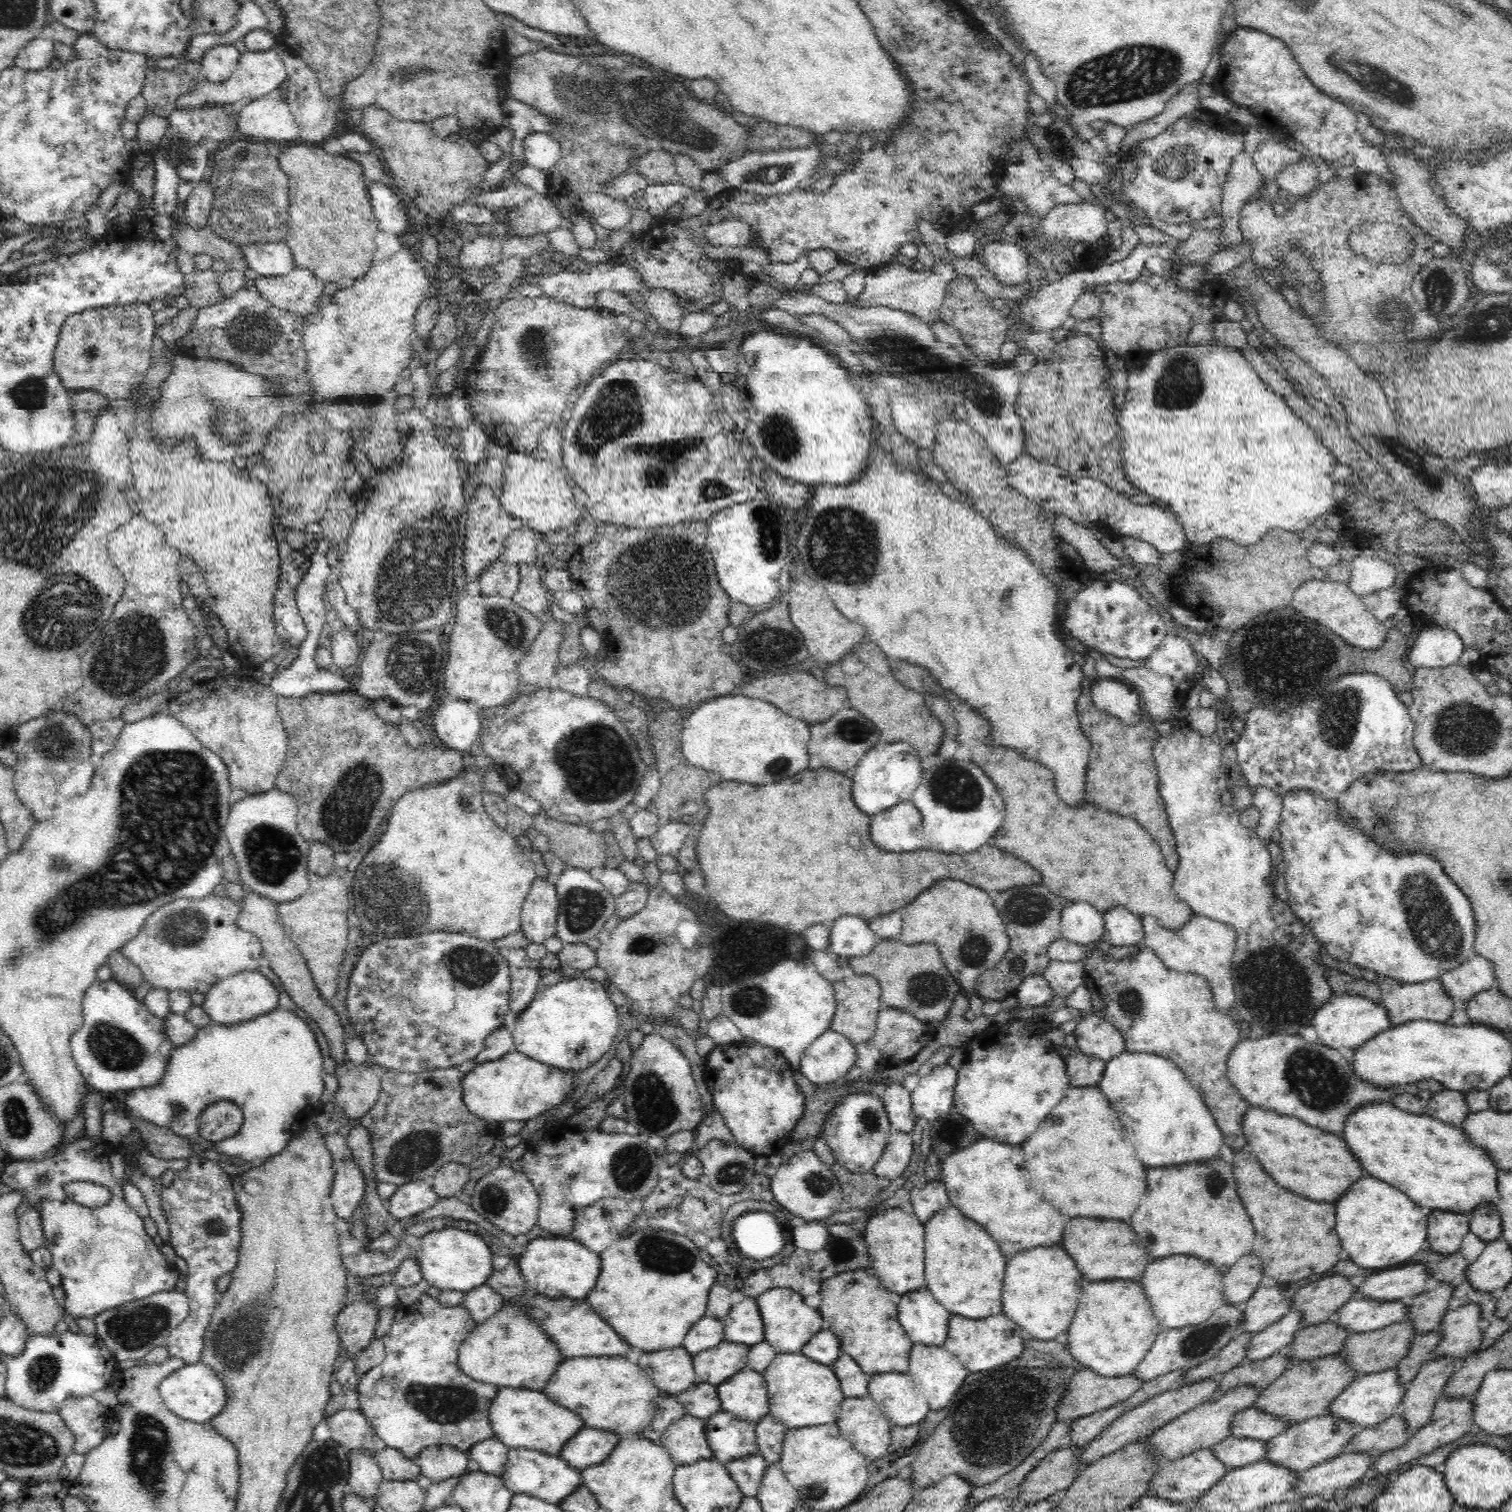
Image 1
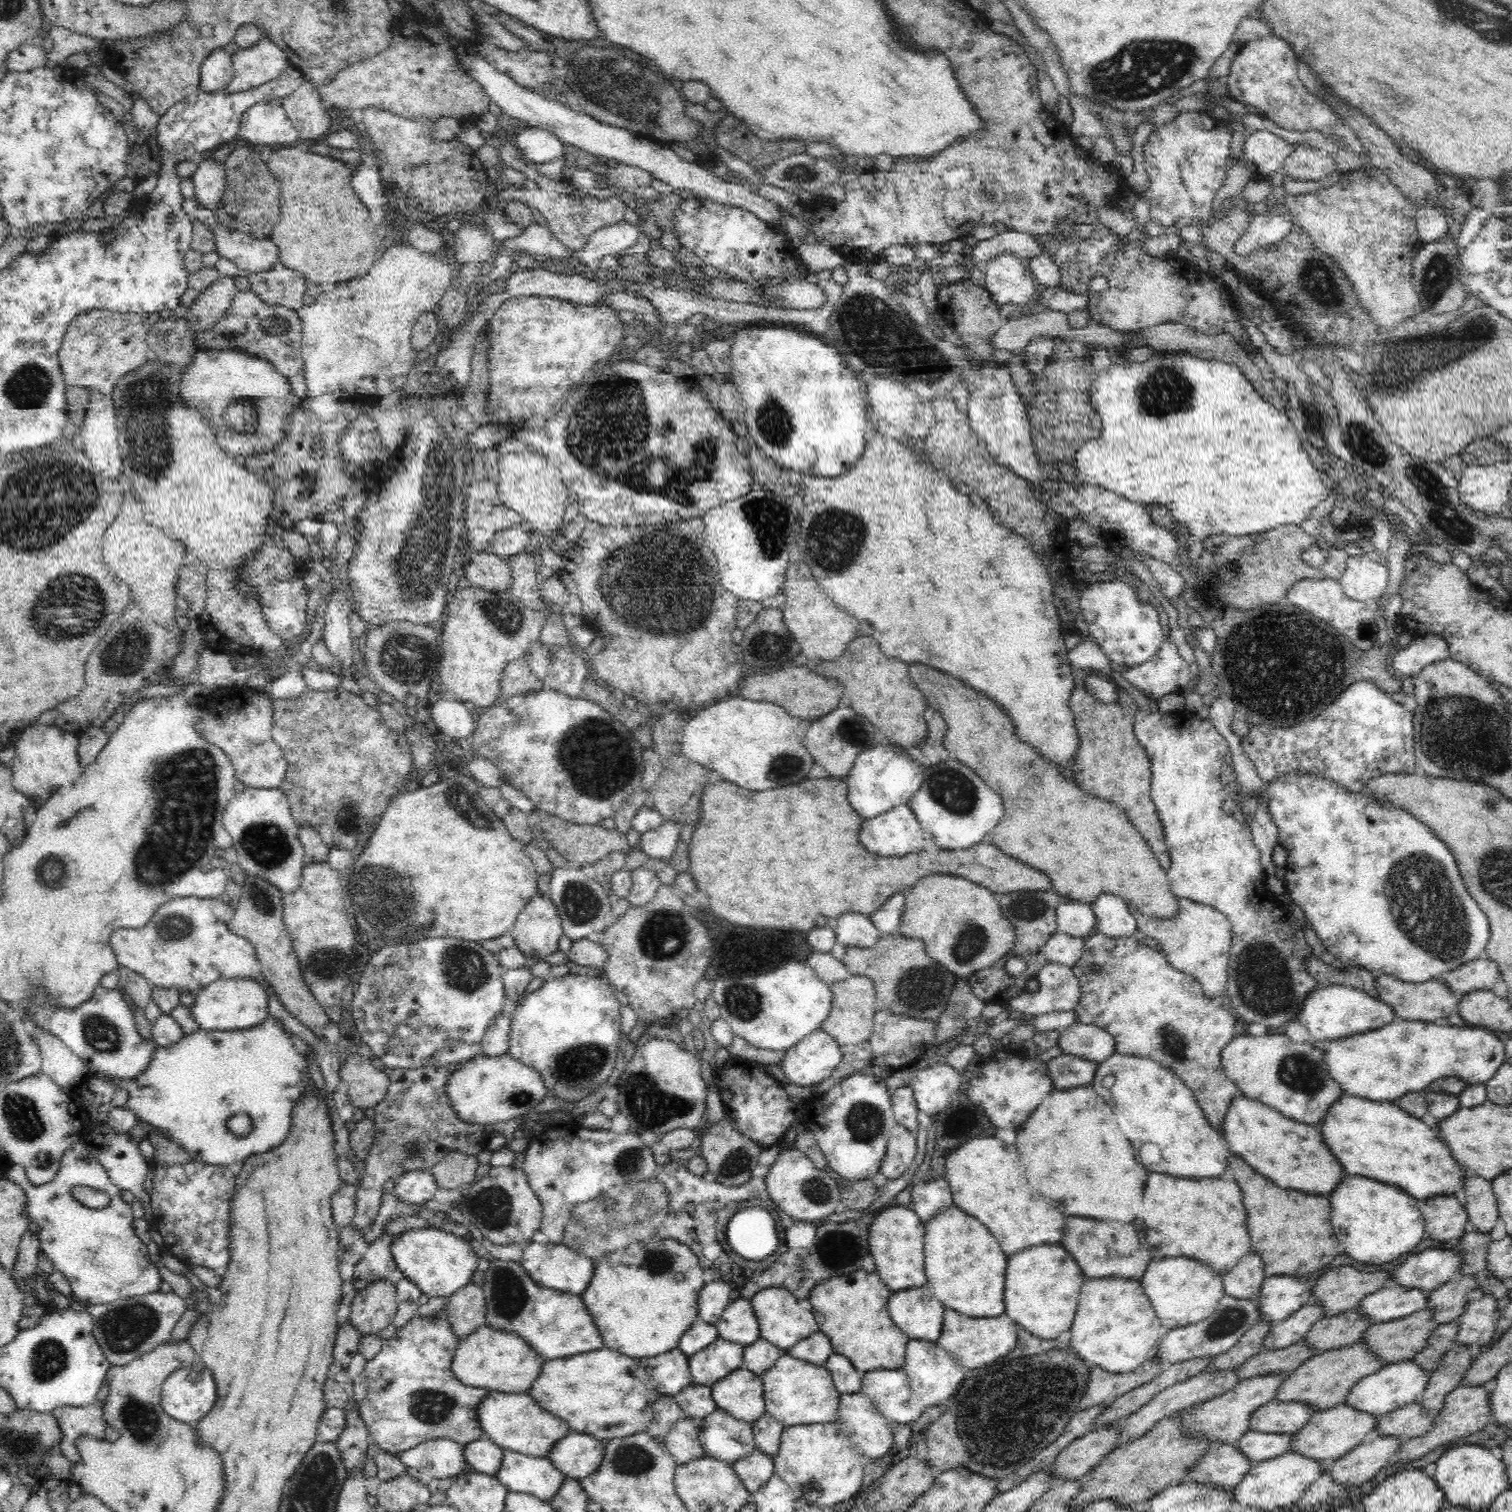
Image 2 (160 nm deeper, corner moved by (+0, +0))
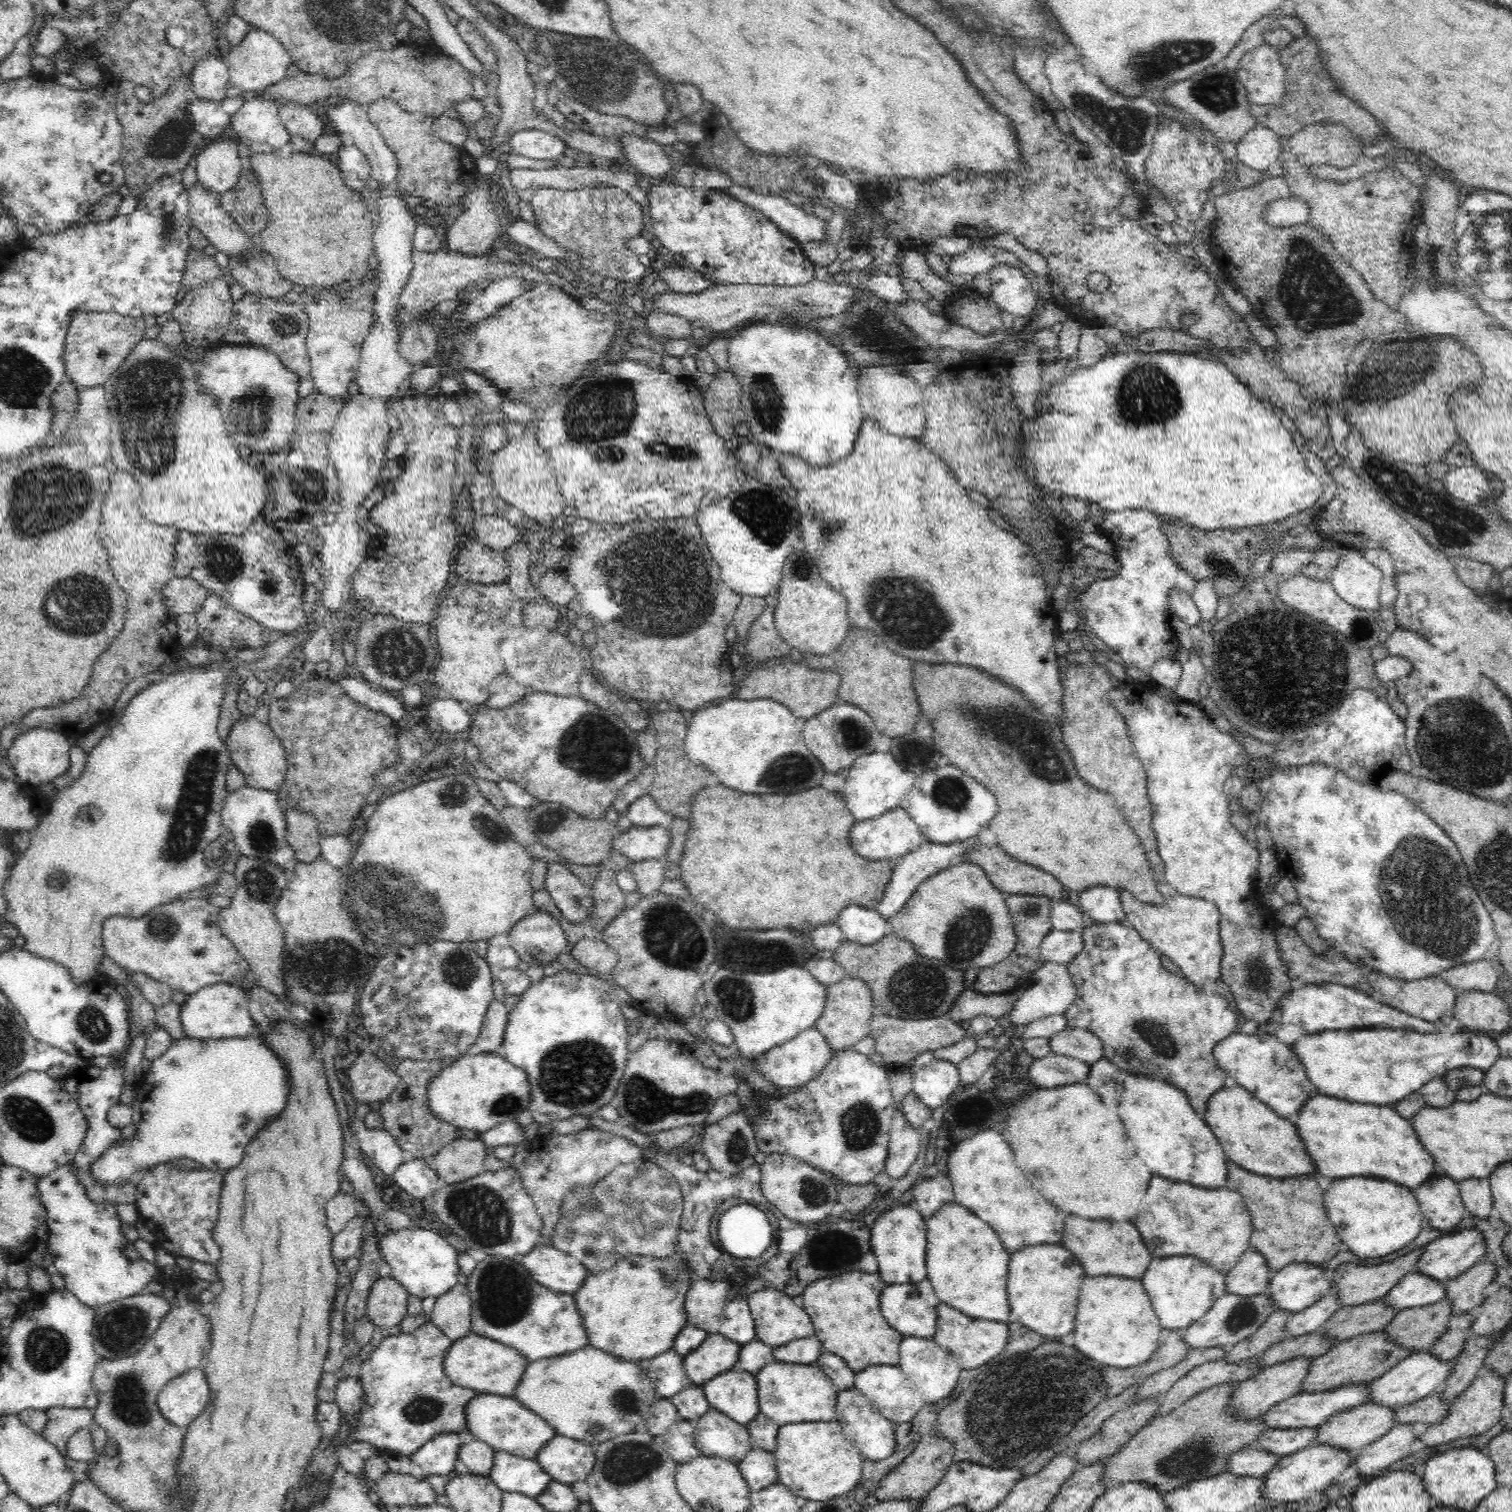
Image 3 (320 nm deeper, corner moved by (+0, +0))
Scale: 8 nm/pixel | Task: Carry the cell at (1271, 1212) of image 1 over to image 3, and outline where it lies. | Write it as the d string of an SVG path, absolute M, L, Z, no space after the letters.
M1230 1162L1226 1188L1232 1188L1244 1196L1254 1222L1250 1244L1268 1260L1271 1273L1292 1263L1320 1265L1338 1254L1342 1242L1332 1228L1326 1210L1322 1208L1322 1188L1318 1188L1318 1180L1314 1176L1276 1180L1272 1176L1258 1176Z

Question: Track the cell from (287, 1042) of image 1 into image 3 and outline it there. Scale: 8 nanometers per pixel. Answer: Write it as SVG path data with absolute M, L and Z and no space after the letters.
M185 1036L174 1041L170 1048L151 1061L150 1068L147 1073L143 1074L142 1078L134 1084L133 1088L135 1092L135 1101L132 1106L134 1112L134 1118L132 1119L132 1124L136 1126L136 1134L130 1139L122 1139L119 1144L110 1145L110 1148L96 1159L91 1164L91 1175L93 1179L102 1184L102 1186L116 1186L116 1184L124 1184L126 1180L131 1180L146 1168L148 1170L158 1164L168 1163L170 1160L176 1159L190 1159L203 1164L203 1168L206 1170L228 1170L228 1168L234 1168L240 1164L242 1156L244 1156L244 1150L248 1146L248 1142L256 1136L258 1128L262 1128L264 1120L266 1118L272 1118L276 1114L282 1112L282 1108L288 1102L289 1095L289 1072L285 1069L284 1061L276 1056L275 1052L272 1052L271 1048L267 1047L267 1044L261 1038L256 1037L255 1039L244 1038L218 1038L218 1040L200 1040L199 1038L186 1038Z

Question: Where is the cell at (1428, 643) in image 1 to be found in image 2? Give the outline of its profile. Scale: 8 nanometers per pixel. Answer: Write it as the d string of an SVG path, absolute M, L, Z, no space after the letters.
M1414 634L1414 640L1406 648L1397 650L1393 656L1391 669L1395 671L1396 676L1402 678L1416 677L1433 662L1447 659L1450 656L1448 643L1437 634Z

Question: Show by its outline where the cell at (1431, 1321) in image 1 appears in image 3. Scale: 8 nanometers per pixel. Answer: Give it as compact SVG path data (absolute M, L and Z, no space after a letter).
M1482 1260L1456 1279L1445 1283L1446 1297L1452 1301L1452 1314L1462 1314L1482 1304L1484 1290L1496 1280L1496 1265Z

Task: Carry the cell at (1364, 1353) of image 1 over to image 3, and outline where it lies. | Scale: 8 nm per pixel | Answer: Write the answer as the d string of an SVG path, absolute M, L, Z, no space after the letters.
M1448 1297L1426 1306L1402 1309L1383 1330L1398 1345L1413 1353L1432 1353L1435 1342L1446 1332L1452 1315Z

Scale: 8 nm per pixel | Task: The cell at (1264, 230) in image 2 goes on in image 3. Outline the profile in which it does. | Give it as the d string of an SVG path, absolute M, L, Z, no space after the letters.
M1290 195L1283 199L1278 198L1263 208L1261 220L1266 219L1268 225L1292 227L1295 224L1308 223L1309 214L1308 203Z

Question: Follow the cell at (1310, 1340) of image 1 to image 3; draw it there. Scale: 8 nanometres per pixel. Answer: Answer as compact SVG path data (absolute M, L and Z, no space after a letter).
M1384 1298L1356 1306L1341 1306L1324 1324L1324 1333L1330 1340L1340 1343L1364 1333L1382 1331L1397 1313Z

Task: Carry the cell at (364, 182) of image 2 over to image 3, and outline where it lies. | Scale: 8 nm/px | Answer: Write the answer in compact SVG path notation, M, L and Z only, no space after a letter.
M343 145L337 150L337 167L341 170L346 184L354 190L362 190L364 181L371 177L371 164L366 155L352 145Z

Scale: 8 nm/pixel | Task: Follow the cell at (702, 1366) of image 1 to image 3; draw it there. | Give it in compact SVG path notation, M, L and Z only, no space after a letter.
M719 1332L707 1334L704 1342L684 1357L684 1369L693 1386L706 1384L714 1376L735 1368L741 1344L727 1339Z

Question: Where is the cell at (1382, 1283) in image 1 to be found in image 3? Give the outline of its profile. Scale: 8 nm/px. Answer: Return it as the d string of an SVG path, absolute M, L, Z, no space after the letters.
M1470 1227L1459 1232L1454 1230L1425 1246L1416 1271L1446 1283L1482 1261L1484 1252L1486 1241L1478 1229Z

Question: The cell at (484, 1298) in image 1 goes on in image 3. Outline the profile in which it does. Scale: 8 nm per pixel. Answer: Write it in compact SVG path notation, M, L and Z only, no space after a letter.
M458 1282L448 1292L433 1299L429 1322L455 1341L471 1331L471 1308L470 1291L467 1285Z

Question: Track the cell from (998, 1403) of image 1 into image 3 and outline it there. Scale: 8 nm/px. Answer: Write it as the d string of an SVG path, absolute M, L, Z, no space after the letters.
M1047 1340L1030 1352L1010 1356L1000 1364L992 1364L986 1372L980 1372L948 1408L940 1410L934 1431L954 1443L953 1462L967 1460L990 1468L1022 1468L1070 1434L1078 1420L1105 1399L1105 1367L1080 1354L1074 1346L1066 1346L1060 1340Z

